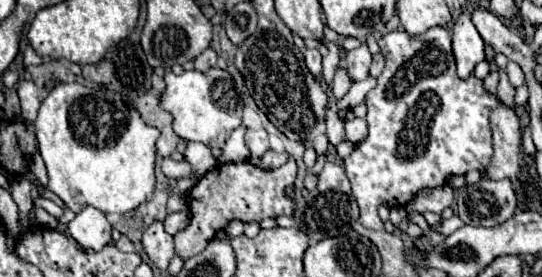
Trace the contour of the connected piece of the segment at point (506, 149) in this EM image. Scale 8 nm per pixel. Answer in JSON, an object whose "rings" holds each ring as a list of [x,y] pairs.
{"rings":[[[500,105],[496,111],[492,111],[492,133],[494,133],[494,157],[486,175],[494,181],[498,179],[514,181],[521,170],[518,155],[522,145],[522,133],[518,117],[510,107]]]}

